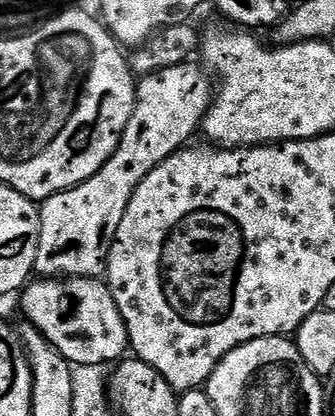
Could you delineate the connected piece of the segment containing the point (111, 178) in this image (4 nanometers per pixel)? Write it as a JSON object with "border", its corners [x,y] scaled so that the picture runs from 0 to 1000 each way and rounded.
{"border":[[[564,149],[507,159],[481,173],[427,185],[406,207],[406,252],[388,274],[388,293],[376,293],[376,313],[358,325],[340,370],[257,438],[221,447],[194,462],[176,462],[128,483],[119,505],[119,570],[113,572],[113,611],[107,613],[104,661],[119,668],[218,668],[257,663],[287,668],[313,651],[322,632],[322,601],[346,572],[352,534],[364,534],[364,514],[376,514],[376,495],[388,495],[388,476],[400,457],[496,380],[537,363],[564,344],[582,317],[600,315],[609,276],[633,250],[639,202],[621,195],[624,175],[594,151]]]}

